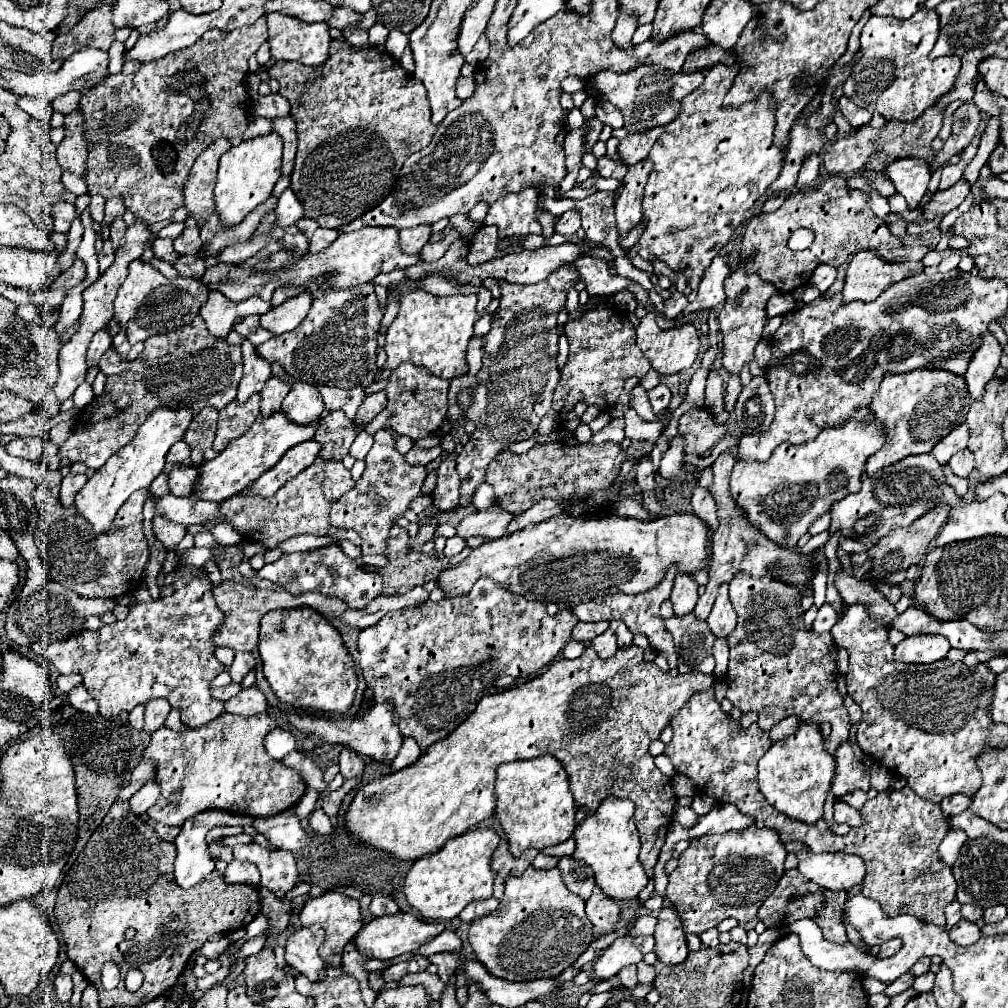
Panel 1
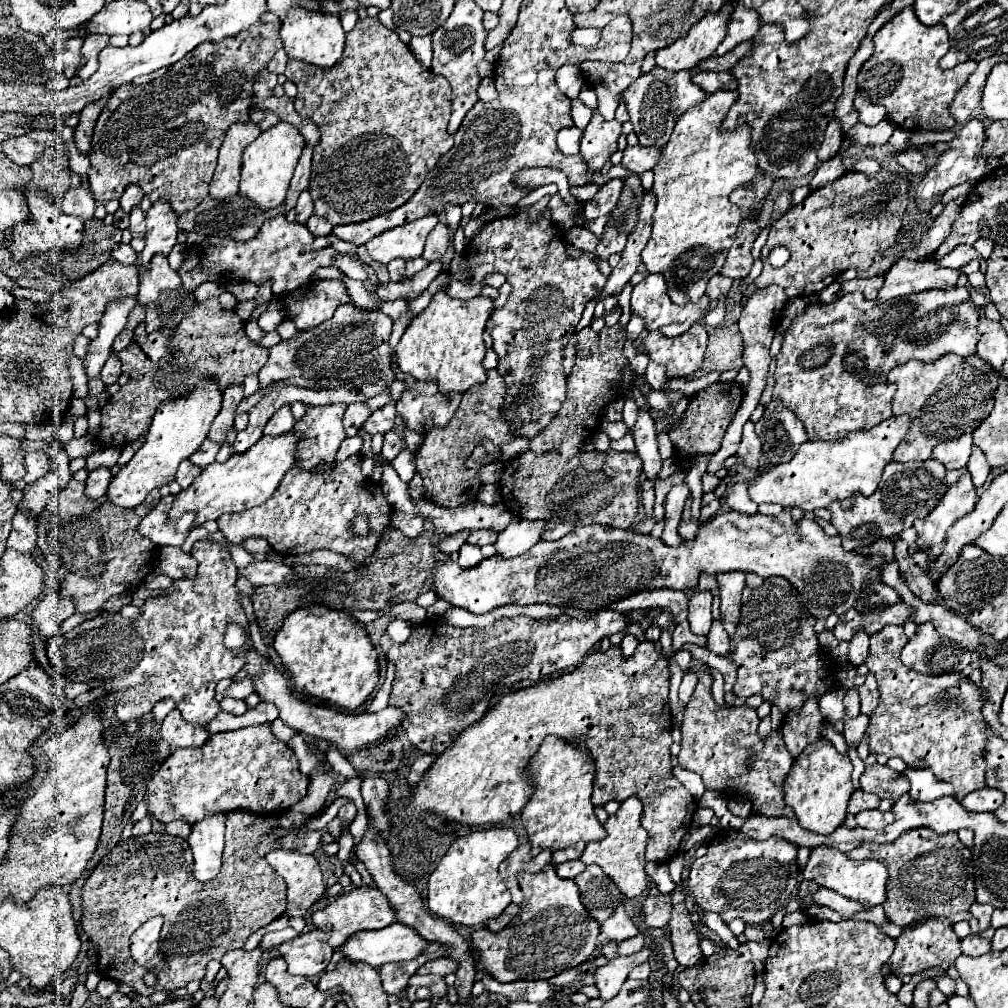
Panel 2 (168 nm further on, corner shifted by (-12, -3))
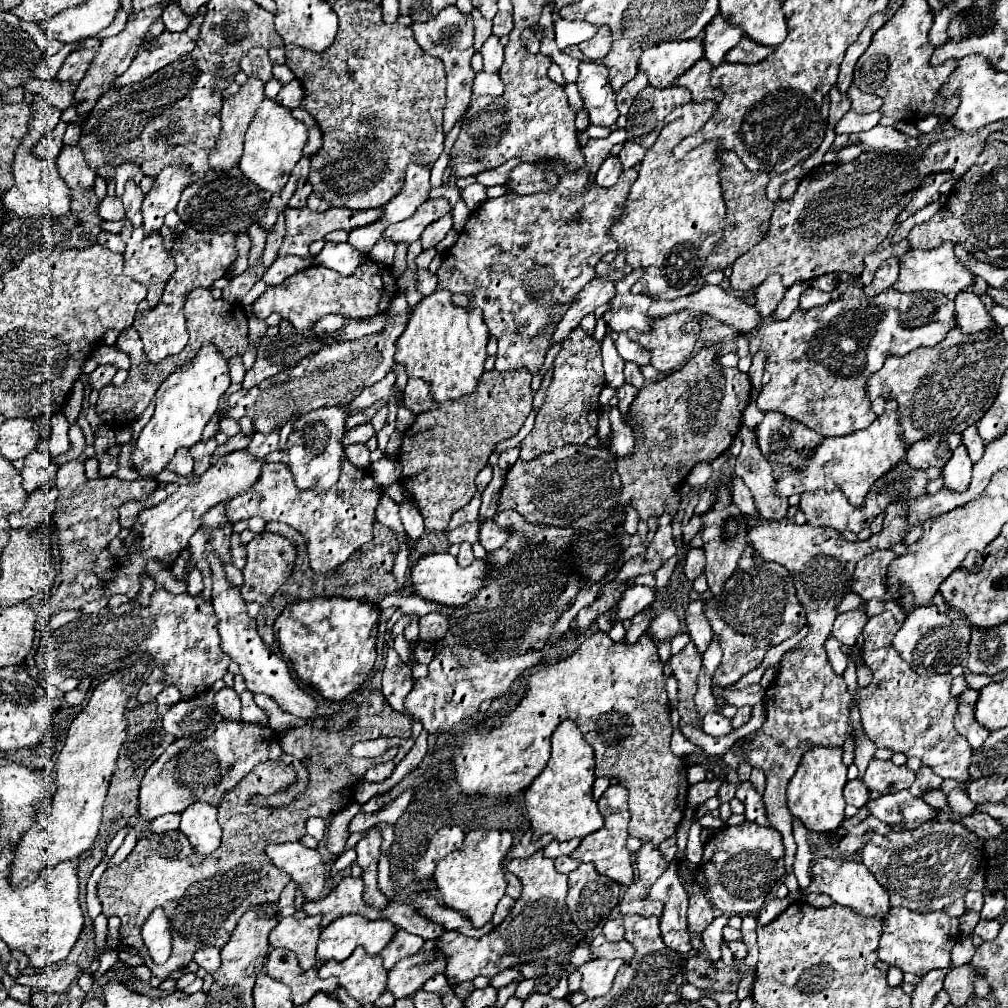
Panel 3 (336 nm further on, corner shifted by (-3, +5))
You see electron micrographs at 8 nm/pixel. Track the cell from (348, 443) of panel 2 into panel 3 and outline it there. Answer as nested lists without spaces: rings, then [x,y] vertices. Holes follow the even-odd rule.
[[[361,424],[357,428],[351,428],[345,432],[343,436],[343,446],[351,446],[351,444],[365,444],[371,436],[375,436],[375,430],[371,424]]]

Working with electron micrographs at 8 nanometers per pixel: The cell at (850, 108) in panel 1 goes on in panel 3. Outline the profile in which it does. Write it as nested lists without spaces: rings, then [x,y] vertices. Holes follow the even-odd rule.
[[[851,86],[849,92],[847,92],[849,100],[851,100],[851,110],[855,110],[857,114],[869,114],[869,112],[875,112],[881,108],[883,100],[879,96],[873,96],[873,94],[865,94],[861,92],[857,86]]]

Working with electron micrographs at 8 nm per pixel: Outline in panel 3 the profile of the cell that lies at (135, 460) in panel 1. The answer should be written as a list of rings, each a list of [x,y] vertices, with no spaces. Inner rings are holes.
[[[205,344],[193,360],[173,372],[155,394],[155,414],[141,430],[137,446],[131,452],[133,470],[141,478],[153,478],[165,470],[177,448],[191,448],[201,440],[201,432],[211,414],[217,412],[217,402],[229,388],[229,368],[225,358],[213,344]]]

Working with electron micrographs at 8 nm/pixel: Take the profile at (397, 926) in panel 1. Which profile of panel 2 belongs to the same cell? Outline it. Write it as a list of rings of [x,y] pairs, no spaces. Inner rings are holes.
[[[394,922],[382,930],[360,930],[350,936],[340,952],[350,962],[366,962],[380,968],[388,962],[404,962],[422,952],[426,940],[414,928]]]

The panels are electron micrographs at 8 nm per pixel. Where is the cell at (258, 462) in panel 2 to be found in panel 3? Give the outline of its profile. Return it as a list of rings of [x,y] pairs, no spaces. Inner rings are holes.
[[[247,448],[245,450],[235,450],[233,454],[221,456],[217,460],[217,464],[209,466],[209,470],[203,476],[197,476],[193,484],[179,486],[177,492],[173,492],[167,500],[163,500],[161,504],[157,504],[149,510],[143,510],[139,514],[139,520],[133,526],[129,538],[125,540],[125,548],[129,552],[131,566],[119,568],[113,578],[105,580],[105,584],[109,586],[109,592],[111,594],[127,594],[129,598],[135,598],[137,592],[139,592],[139,576],[145,574],[145,560],[147,558],[159,558],[161,562],[171,564],[177,558],[177,554],[183,548],[187,548],[189,538],[195,534],[197,526],[201,524],[201,516],[209,508],[213,508],[221,502],[227,502],[231,498],[243,494],[245,490],[249,490],[259,480],[259,474],[261,474],[263,466],[265,466],[265,460],[253,456]],[[135,536],[141,536],[141,548],[137,548],[133,552],[129,548],[129,544],[133,542]]]

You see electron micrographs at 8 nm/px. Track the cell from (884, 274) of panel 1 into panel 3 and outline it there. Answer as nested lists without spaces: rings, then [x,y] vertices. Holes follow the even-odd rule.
[[[945,242],[943,246],[935,250],[909,250],[901,262],[899,262],[899,278],[893,284],[895,290],[899,292],[921,292],[921,290],[937,290],[943,292],[949,300],[955,300],[955,296],[961,290],[971,290],[975,294],[983,294],[987,288],[987,282],[983,278],[973,276],[965,266],[961,266],[955,260],[953,254],[953,244]]]

